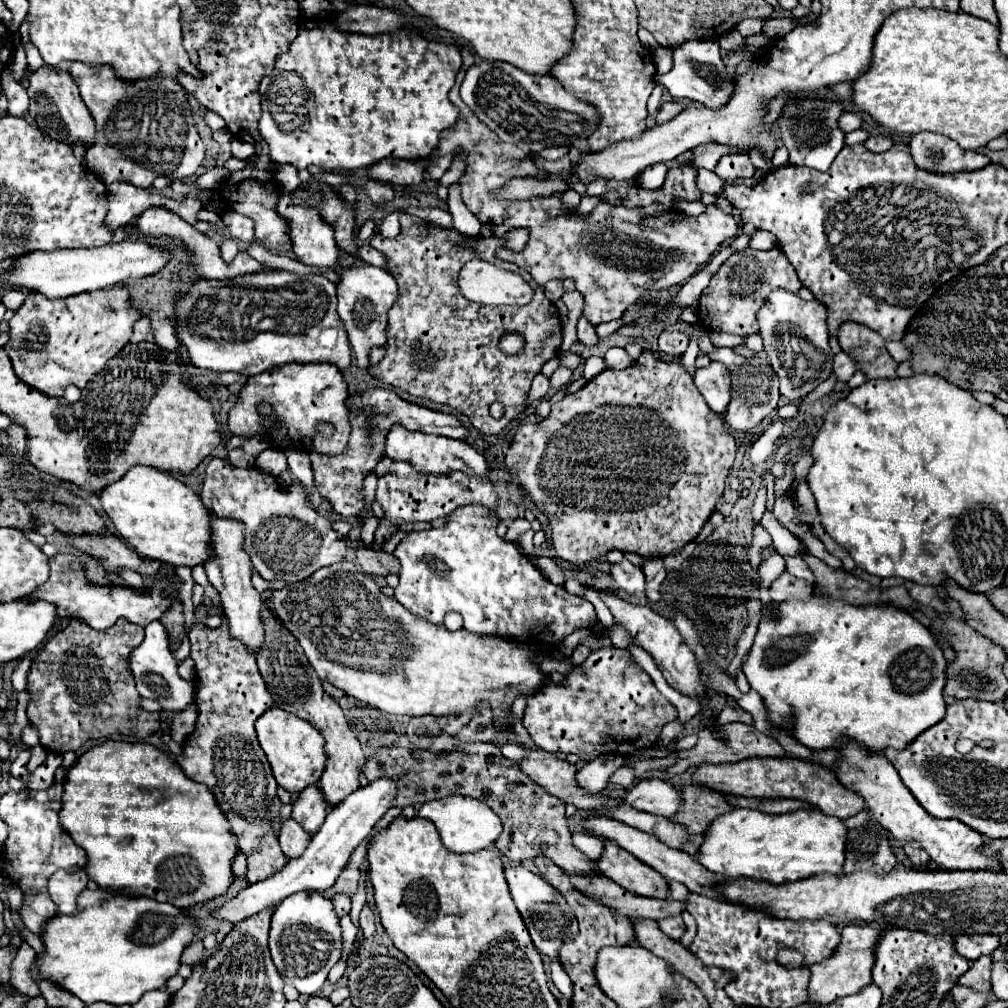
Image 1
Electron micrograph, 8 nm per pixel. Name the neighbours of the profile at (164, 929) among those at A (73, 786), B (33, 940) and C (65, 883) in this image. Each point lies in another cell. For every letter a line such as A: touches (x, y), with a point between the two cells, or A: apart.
A: touches (144, 895)
B: touches (43, 945)
C: touches (76, 905)

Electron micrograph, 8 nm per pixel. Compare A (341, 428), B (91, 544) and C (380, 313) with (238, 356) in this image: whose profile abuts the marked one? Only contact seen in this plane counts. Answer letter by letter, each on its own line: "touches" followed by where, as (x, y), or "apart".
A: touches (299, 363)
B: apart
C: touches (337, 299)

